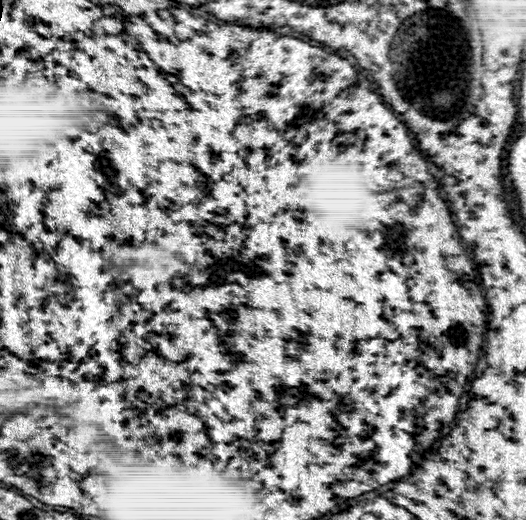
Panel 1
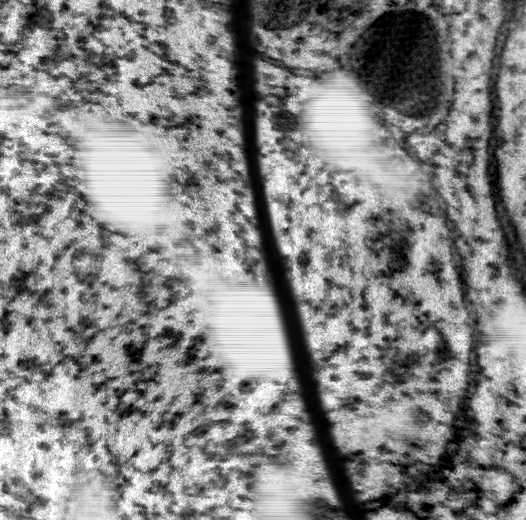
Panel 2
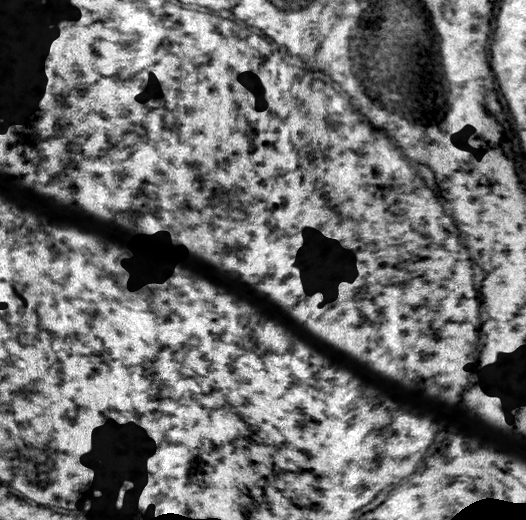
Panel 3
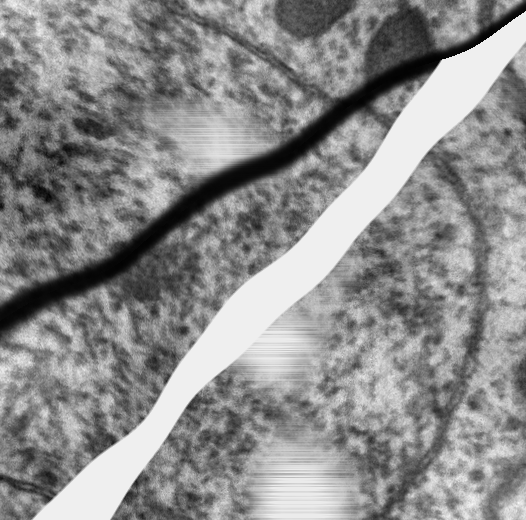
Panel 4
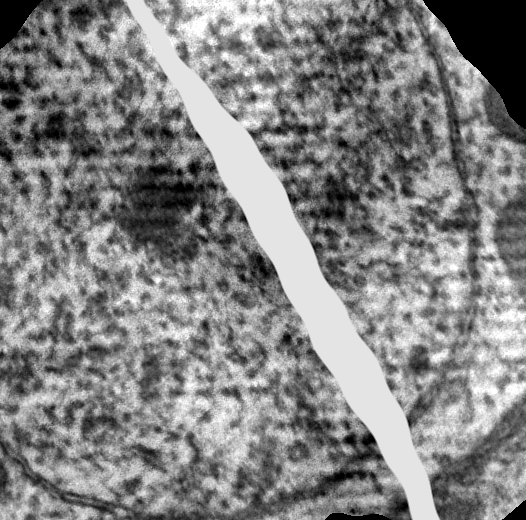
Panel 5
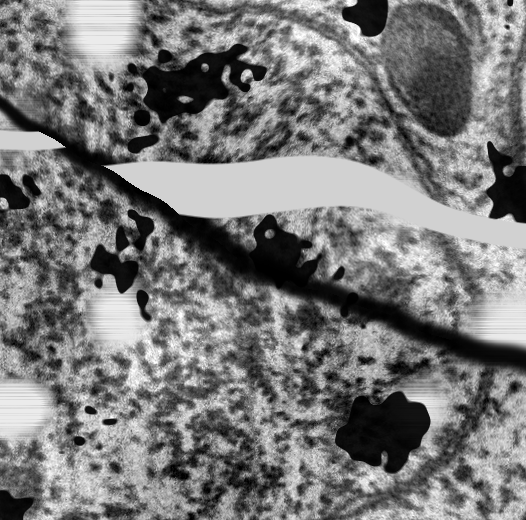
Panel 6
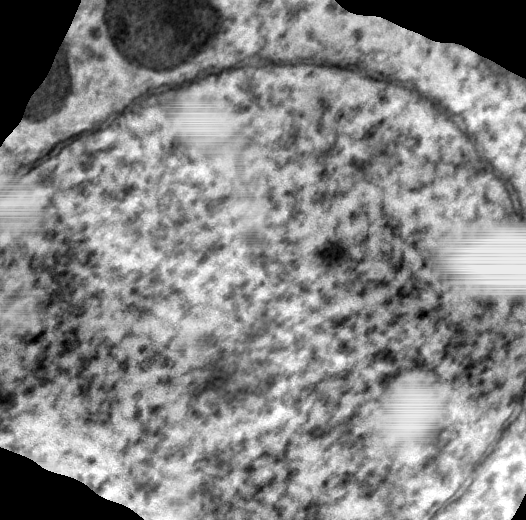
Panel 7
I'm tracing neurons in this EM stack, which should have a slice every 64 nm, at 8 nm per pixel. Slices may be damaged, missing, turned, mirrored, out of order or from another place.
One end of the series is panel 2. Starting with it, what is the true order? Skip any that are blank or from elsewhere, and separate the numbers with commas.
2, 1, 6, 3, 7, 4, 5

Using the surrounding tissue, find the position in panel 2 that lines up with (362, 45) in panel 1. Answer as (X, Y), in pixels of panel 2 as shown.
(317, 61)

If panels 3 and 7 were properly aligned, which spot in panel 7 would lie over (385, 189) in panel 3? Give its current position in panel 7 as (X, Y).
(245, 100)

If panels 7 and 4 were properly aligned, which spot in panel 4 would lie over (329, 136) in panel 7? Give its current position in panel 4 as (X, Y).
(407, 263)

